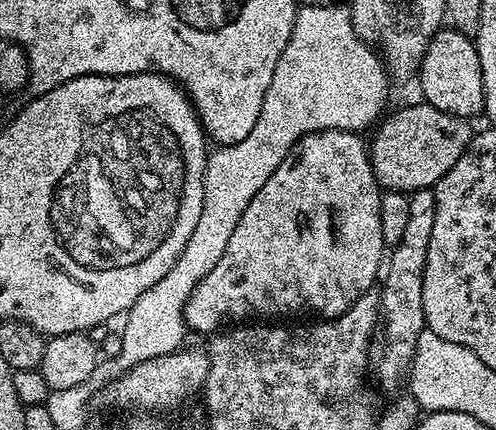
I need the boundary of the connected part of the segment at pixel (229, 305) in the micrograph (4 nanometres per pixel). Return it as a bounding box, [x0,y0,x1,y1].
[184,136,386,333]

